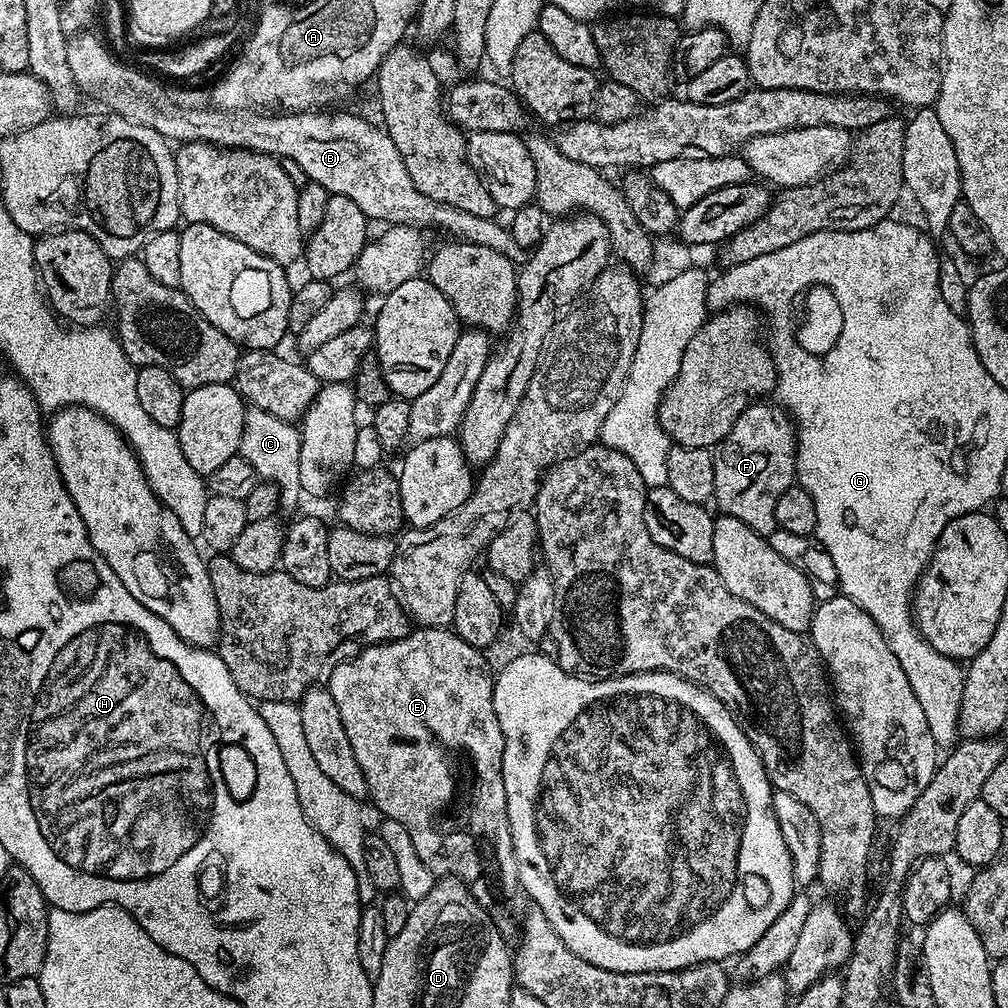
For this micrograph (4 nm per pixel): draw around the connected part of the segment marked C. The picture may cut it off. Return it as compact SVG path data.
M249 407L245 411L238 455L246 462L250 462L250 466L254 466L261 481L271 482L280 489L281 509L292 508L300 498L302 499L299 484L299 450L300 428L295 423L274 418L274 414L266 414L266 410L254 407Z

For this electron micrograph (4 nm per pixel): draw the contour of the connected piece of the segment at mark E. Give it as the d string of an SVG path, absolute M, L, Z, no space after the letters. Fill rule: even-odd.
M420 626L408 631L402 638L391 640L388 644L372 644L368 648L363 648L353 660L342 662L328 675L326 687L334 698L334 703L338 705L338 714L342 714L342 726L346 726L346 738L350 738L354 758L358 758L358 766L362 766L362 774L366 774L367 799L376 803L381 817L406 826L406 834L410 834L414 850L418 850L418 858L426 862L438 860L446 863L446 866L439 868L439 875L456 876L463 881L475 900L491 911L492 920L496 923L496 929L502 934L502 938L512 942L520 935L522 913L526 904L522 899L520 875L516 869L516 855L509 830L509 812L506 810L505 783L502 782L500 759L504 757L504 735L498 722L498 714L494 714L492 693L494 676L491 671L488 673L488 664L484 661L484 656L485 653L481 649L470 646L470 642L462 642L462 638L458 638L458 634L451 627ZM456 752L468 752L468 756L456 756Z

